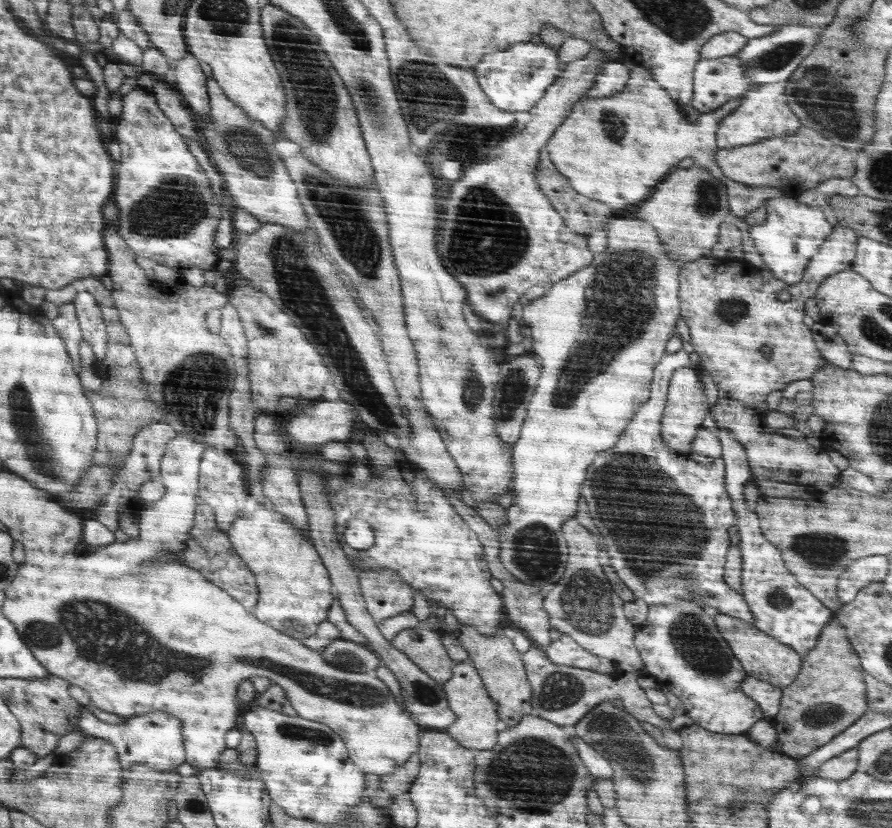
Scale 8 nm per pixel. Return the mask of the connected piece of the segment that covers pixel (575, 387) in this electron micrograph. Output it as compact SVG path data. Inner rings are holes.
M631 212L617 213L608 221L605 226L607 232L607 247L603 254L597 254L595 260L586 269L579 270L578 273L571 274L564 281L558 282L546 291L545 295L523 304L524 328L529 333L529 342L533 345L532 352L541 362L541 378L531 401L527 406L527 415L521 426L521 433L518 440L512 445L512 462L515 465L515 477L512 478L512 505L506 511L506 525L500 527L495 532L500 548L500 562L513 574L520 582L537 586L544 595L547 595L553 586L562 578L563 572L567 566L567 559L570 557L570 548L567 547L566 539L563 537L563 526L575 518L578 508L578 500L582 496L582 484L587 481L587 469L592 465L592 460L596 458L594 452L608 450L616 444L618 436L624 432L628 426L626 420L630 420L636 410L640 408L638 404L646 402L651 394L651 389L656 385L655 366L659 364L666 353L667 342L675 336L675 330L678 328L678 320L681 318L682 307L679 302L679 293L681 290L680 274L686 267L686 262L675 262L668 260L664 256L662 244L660 244L659 234L655 228L632 216Z

